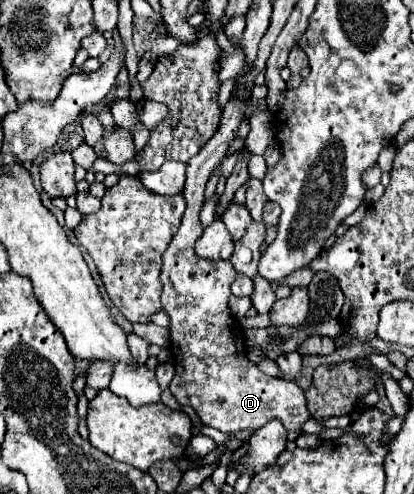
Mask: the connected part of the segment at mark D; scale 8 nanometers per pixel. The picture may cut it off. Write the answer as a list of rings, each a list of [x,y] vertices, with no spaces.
[[[229,100],[223,110],[215,136],[201,148],[187,164],[187,180],[183,196],[187,210],[181,226],[173,236],[169,248],[163,252],[161,270],[161,306],[171,318],[171,362],[175,376],[171,380],[171,392],[179,404],[191,406],[205,426],[217,428],[223,434],[257,432],[271,420],[281,420],[287,432],[301,434],[303,424],[311,418],[305,402],[305,392],[295,384],[281,378],[263,374],[255,362],[247,360],[243,348],[243,330],[229,312],[227,300],[231,296],[229,286],[235,280],[235,268],[229,260],[205,260],[193,250],[197,236],[203,232],[199,224],[199,210],[203,206],[203,190],[213,174],[215,166],[225,158],[229,144],[235,140],[241,122],[241,104]]]

